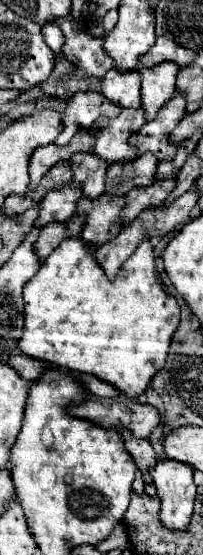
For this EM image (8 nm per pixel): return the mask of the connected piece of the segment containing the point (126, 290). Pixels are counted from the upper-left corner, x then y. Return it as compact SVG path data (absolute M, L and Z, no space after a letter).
M67 237L39 267L35 277L23 289L25 299L25 325L19 339L19 349L35 359L53 363L55 367L91 373L115 385L123 395L135 399L143 393L151 377L165 365L169 343L179 325L181 305L173 295L163 291L161 275L155 269L153 245L145 237L127 259L117 277L109 279L95 259L95 247L85 245L81 237Z

